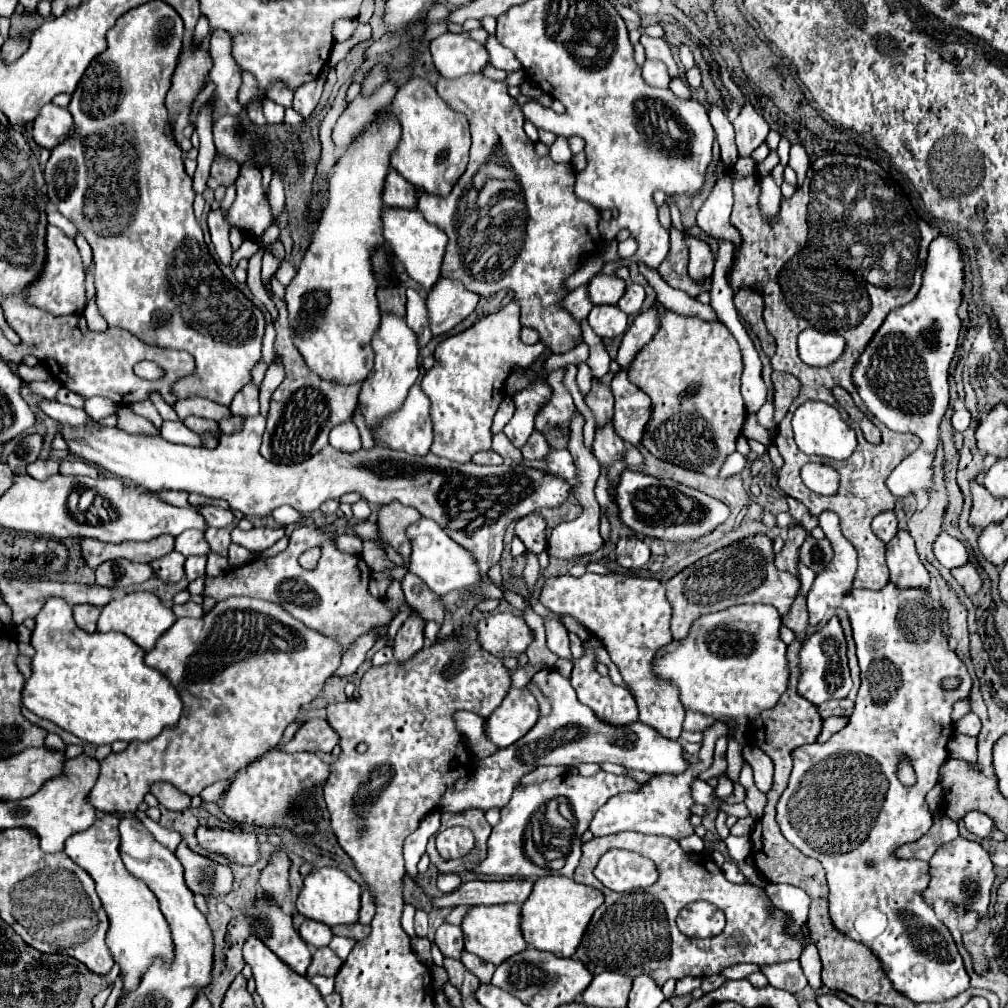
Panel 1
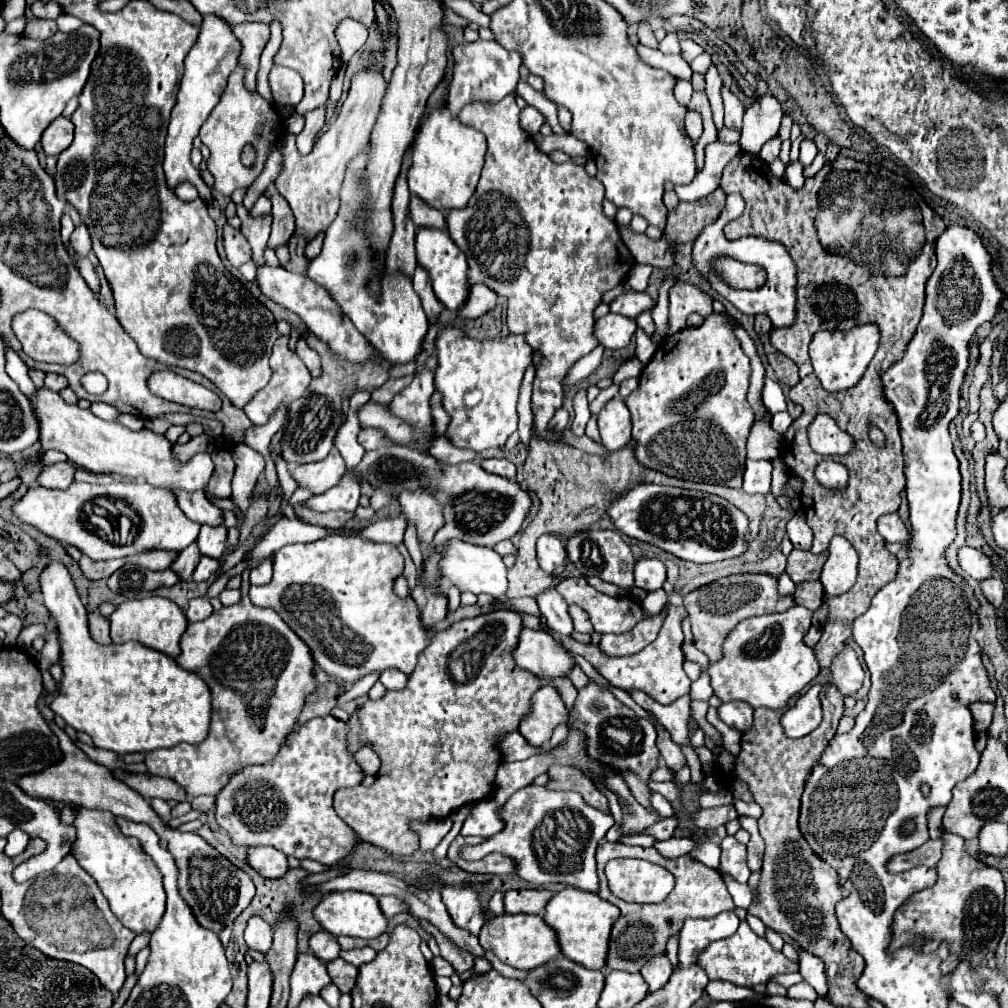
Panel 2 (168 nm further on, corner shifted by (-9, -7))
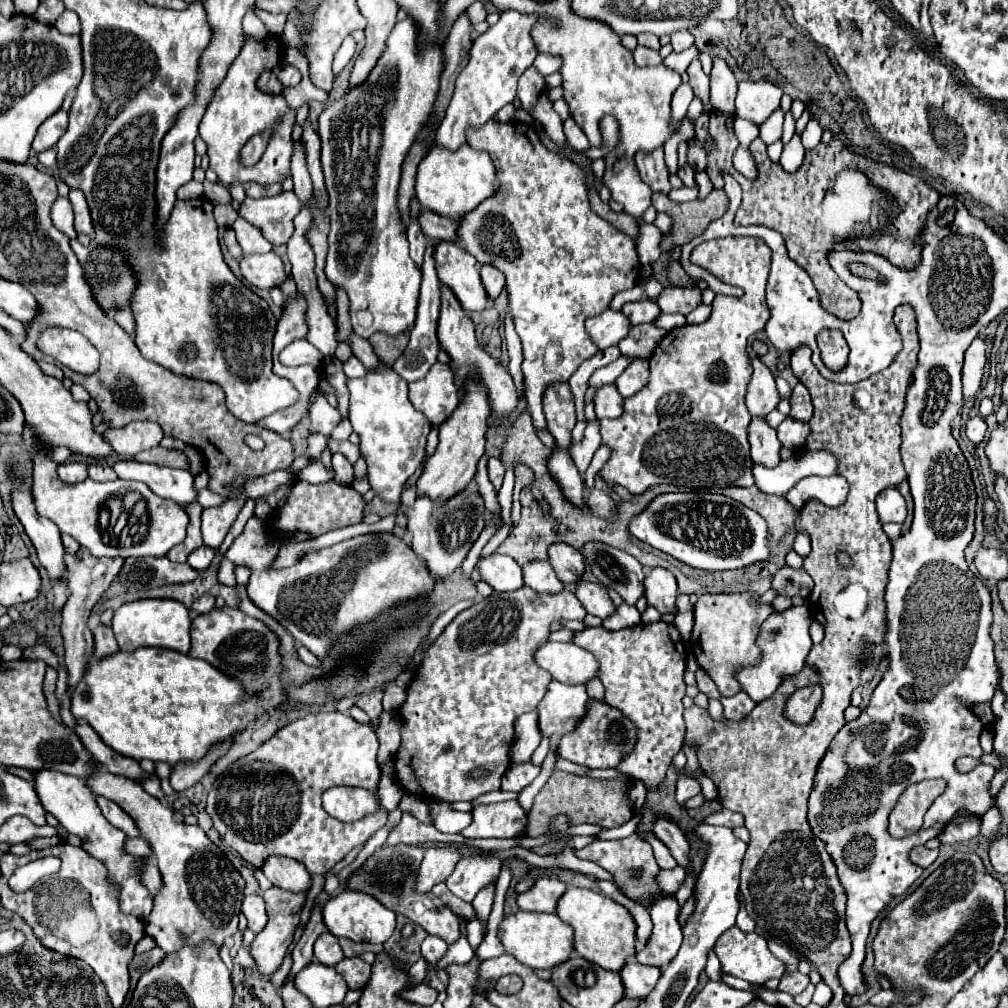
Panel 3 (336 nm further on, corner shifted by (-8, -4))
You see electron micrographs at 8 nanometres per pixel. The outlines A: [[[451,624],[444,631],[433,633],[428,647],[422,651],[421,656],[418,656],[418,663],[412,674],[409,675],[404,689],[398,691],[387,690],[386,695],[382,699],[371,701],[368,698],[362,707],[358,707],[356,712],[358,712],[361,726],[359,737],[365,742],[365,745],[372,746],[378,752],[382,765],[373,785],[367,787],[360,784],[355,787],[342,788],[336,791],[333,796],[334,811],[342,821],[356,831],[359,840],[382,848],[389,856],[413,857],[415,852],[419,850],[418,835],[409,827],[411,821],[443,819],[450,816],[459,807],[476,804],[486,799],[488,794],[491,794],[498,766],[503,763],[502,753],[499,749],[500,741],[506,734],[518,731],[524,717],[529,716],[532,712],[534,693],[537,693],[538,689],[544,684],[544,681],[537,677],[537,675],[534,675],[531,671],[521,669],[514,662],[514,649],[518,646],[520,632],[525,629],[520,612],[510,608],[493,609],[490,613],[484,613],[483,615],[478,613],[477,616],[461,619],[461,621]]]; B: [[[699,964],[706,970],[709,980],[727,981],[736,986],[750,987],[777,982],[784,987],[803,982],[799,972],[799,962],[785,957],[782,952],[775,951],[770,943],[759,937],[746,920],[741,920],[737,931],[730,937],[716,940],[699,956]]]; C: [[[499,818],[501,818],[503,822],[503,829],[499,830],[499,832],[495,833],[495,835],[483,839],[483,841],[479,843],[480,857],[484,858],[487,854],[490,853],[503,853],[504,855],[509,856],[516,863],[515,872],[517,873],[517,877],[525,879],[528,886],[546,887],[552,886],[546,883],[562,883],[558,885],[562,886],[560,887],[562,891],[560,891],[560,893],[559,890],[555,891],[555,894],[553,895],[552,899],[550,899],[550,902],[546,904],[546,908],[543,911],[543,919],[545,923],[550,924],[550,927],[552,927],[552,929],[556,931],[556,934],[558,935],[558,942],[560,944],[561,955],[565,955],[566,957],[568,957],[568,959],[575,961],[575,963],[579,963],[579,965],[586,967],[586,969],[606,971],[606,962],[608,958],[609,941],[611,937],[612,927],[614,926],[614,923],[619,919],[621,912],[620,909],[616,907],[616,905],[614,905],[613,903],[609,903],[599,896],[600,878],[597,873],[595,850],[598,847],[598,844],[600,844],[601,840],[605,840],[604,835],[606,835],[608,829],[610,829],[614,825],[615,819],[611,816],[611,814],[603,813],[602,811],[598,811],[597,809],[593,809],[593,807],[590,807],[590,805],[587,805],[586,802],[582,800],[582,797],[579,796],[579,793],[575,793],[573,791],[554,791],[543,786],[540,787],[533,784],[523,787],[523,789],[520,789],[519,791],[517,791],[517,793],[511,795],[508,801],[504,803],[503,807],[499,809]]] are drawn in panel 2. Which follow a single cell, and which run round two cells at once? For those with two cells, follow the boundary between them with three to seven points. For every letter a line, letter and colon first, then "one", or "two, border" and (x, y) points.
A: one
B: two, border (798, 971), (777, 975), (772, 980)
C: two, border (562, 887), (570, 885), (598, 894)

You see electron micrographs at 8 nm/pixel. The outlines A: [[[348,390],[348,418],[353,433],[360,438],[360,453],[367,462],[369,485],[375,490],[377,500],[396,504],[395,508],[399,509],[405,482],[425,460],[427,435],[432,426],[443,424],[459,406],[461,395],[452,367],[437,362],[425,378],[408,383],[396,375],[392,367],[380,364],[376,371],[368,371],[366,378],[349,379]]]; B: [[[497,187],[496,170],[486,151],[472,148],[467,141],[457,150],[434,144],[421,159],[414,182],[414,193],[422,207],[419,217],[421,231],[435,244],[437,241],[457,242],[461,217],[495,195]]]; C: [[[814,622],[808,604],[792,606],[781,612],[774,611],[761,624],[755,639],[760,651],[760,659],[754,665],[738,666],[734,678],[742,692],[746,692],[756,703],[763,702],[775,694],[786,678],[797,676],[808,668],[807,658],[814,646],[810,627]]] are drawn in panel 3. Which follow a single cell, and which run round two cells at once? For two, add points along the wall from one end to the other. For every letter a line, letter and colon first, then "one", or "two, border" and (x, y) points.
A: two, border (408, 383), (407, 396), (409, 401), (432, 425)
B: two, border (422, 209), (430, 209), (442, 216), (458, 221)
C: one

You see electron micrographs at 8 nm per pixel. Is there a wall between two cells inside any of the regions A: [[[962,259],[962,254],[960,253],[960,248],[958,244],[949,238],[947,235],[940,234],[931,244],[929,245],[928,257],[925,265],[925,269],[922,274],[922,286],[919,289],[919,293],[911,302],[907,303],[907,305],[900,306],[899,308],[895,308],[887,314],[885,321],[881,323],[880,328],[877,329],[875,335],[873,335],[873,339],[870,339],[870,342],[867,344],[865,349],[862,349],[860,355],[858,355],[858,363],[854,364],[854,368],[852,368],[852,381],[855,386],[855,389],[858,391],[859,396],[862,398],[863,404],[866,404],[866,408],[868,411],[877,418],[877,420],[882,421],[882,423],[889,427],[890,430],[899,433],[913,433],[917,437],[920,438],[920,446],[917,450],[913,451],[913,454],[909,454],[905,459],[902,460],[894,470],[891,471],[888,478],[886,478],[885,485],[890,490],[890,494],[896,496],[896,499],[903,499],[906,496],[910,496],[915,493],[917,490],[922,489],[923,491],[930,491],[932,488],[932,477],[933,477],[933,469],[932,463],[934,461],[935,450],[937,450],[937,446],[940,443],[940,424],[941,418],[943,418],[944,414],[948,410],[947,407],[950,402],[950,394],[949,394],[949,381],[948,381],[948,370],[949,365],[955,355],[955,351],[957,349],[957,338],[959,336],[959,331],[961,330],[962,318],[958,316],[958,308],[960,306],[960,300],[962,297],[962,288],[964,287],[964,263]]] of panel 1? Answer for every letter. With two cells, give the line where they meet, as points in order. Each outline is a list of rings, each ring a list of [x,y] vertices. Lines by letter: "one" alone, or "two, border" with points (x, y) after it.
A: one

